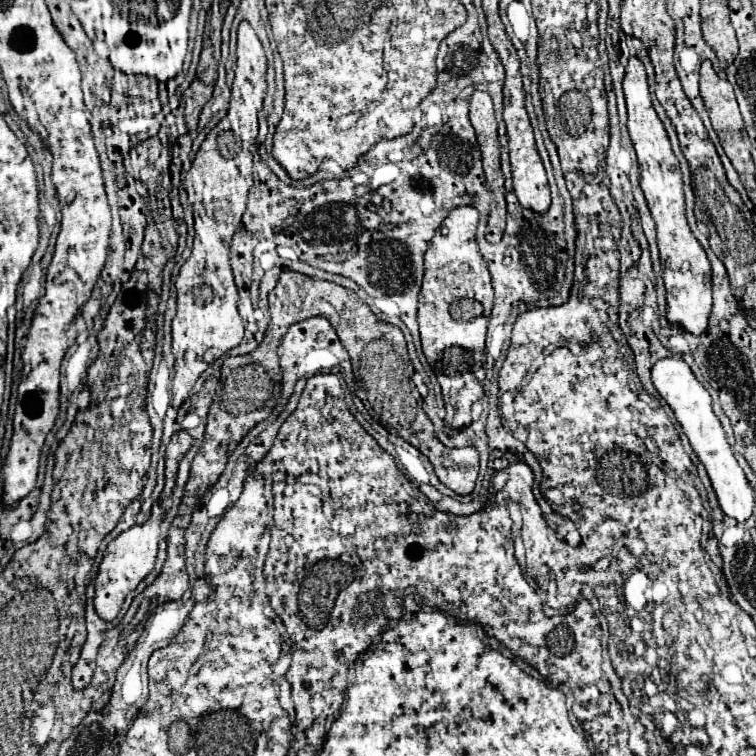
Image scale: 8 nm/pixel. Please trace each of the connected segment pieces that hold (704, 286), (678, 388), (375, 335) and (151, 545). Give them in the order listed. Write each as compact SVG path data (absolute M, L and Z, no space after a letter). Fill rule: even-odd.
M637 57L629 59L629 65L625 69L623 91L625 91L627 111L629 111L627 127L641 165L641 189L645 193L645 199L649 203L649 209L657 225L657 243L661 251L661 265L663 265L663 277L667 287L667 319L671 323L681 325L693 335L701 335L707 329L711 305L713 305L711 263L705 255L705 249L689 229L689 223L685 217L685 199L683 199L679 161L671 151L671 143L663 127L663 121L657 117L651 105L645 67Z
M679 355L665 357L665 359L655 363L655 367L653 367L653 385L659 391L659 395L673 409L673 413L675 413L677 421L681 423L693 451L697 453L697 457L705 465L723 513L737 519L737 521L747 521L753 513L755 493L753 493L753 487L749 485L749 481L745 477L745 471L739 467L731 445L727 443L725 431L723 431L717 415L713 413L709 391L697 381L691 367Z
M283 271L275 289L269 293L269 309L271 309L271 323L269 323L265 339L263 339L265 345L259 345L261 349L277 349L277 345L281 343L281 339L285 337L287 329L293 323L305 321L307 317L323 315L331 321L339 339L343 341L345 349L351 355L355 381L365 383L365 377L373 377L373 363L369 361L369 365L361 365L361 353L365 353L365 345L369 345L369 341L377 341L377 345L373 345L373 347L379 347L379 341L385 341L385 345L389 345L389 353L397 353L397 357L405 357L405 369L413 369L403 331L391 323L377 319L373 315L373 311L369 309L369 305L365 305L355 291L345 289L337 283L313 279L313 277L295 273L295 271Z
M149 523L135 525L109 543L109 547L103 553L99 573L95 577L95 611L103 621L113 621L121 611L125 595L133 591L153 571L157 543L159 543L159 527L149 527Z

